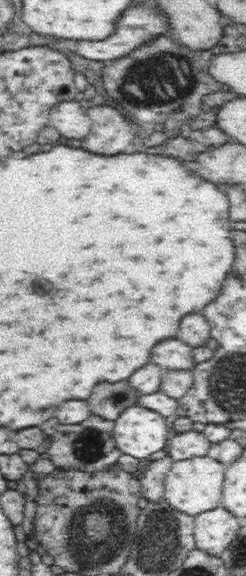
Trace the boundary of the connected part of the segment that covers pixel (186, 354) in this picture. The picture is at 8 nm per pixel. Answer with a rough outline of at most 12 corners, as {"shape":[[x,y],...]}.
{"shape":[[178,339],[152,347],[150,361],[163,369],[192,370],[193,348]]}

